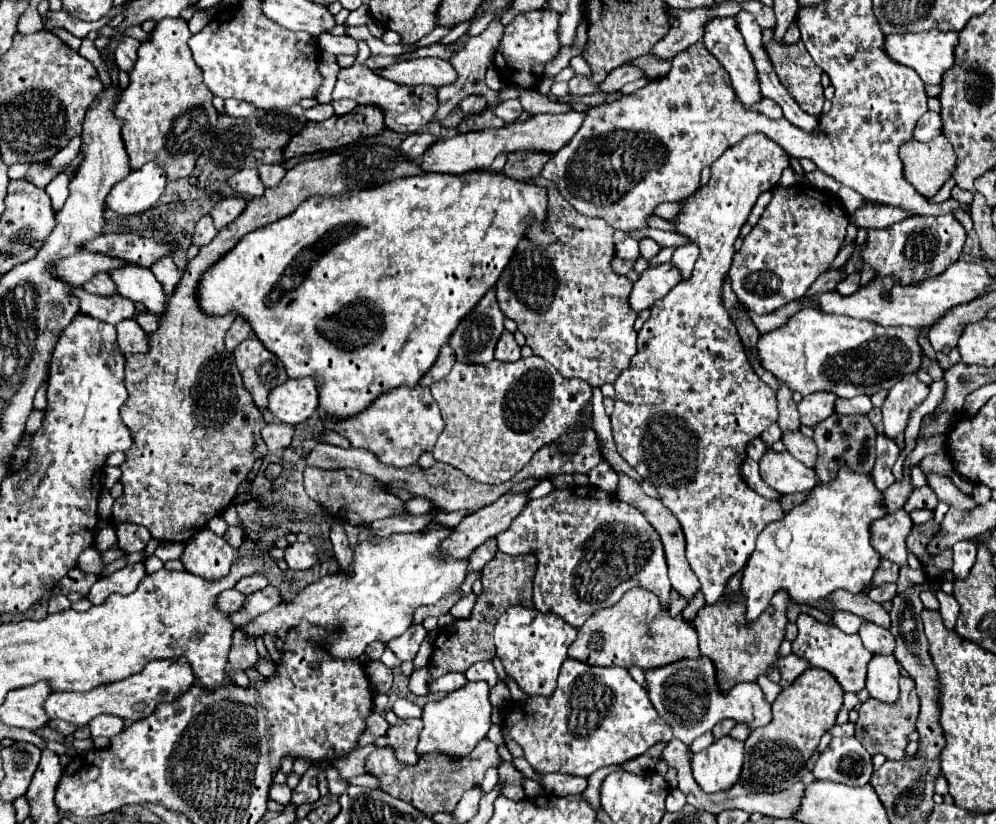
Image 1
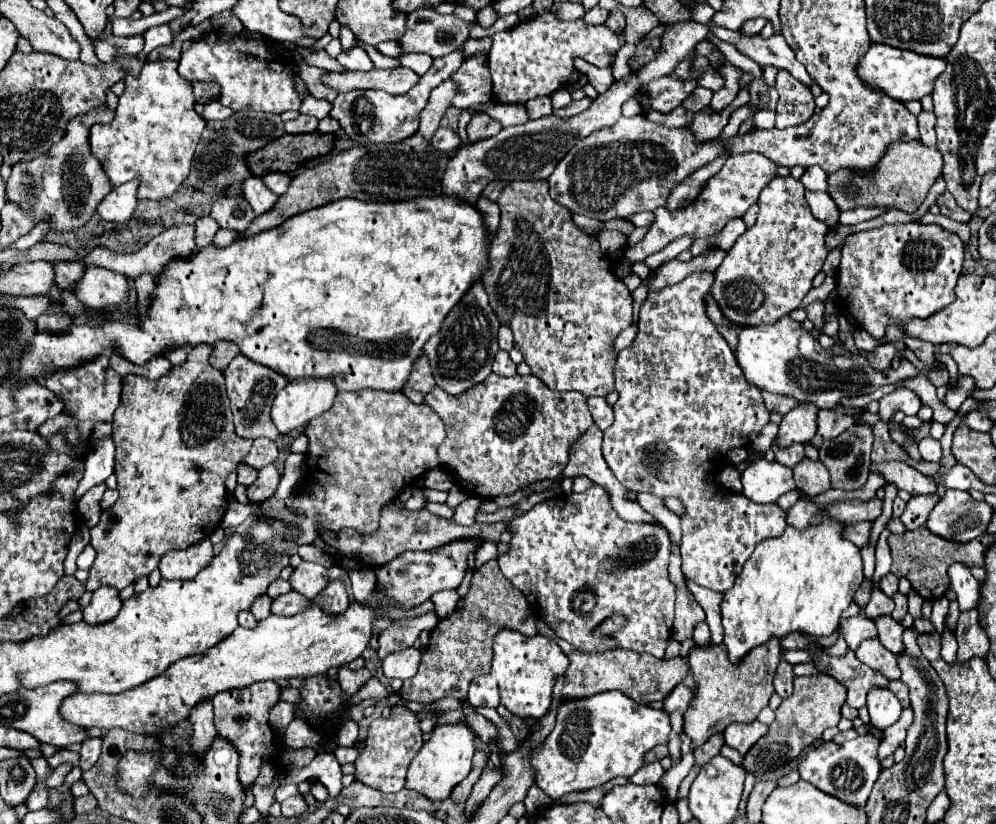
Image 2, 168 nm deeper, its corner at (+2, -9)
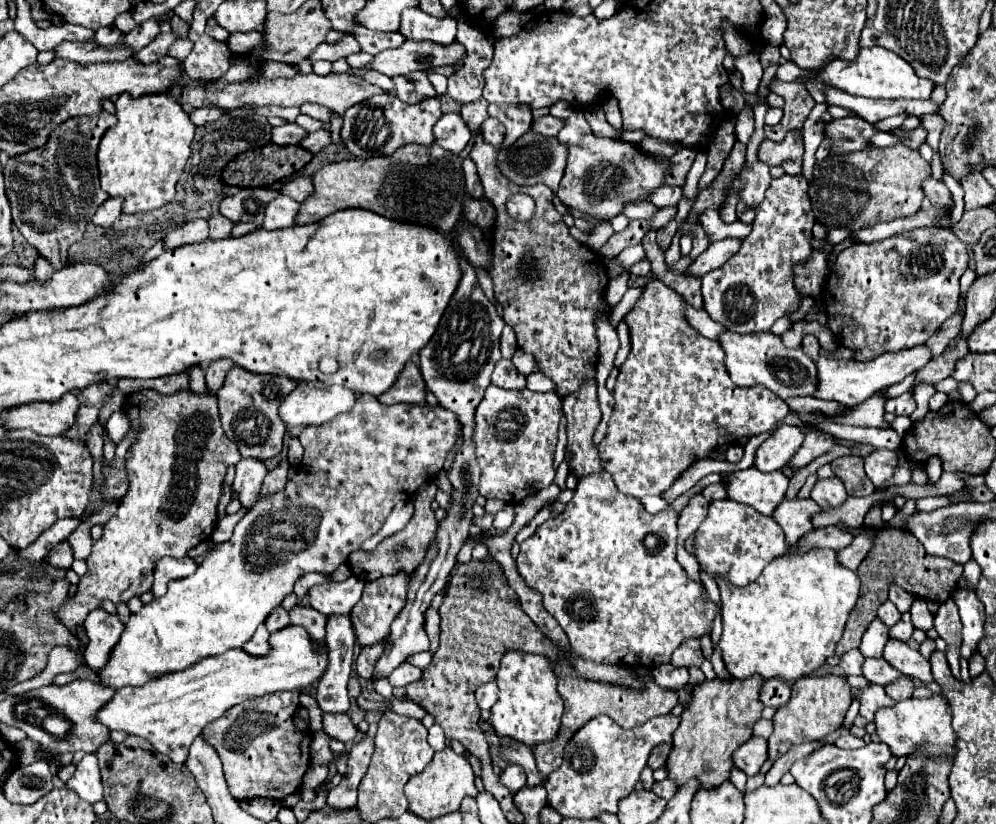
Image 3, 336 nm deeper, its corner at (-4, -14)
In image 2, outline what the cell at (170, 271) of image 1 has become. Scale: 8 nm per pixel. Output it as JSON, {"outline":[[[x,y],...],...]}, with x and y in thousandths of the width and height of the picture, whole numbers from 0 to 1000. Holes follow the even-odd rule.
{"outline":[[[172,421],[166,426],[168,436],[174,441],[174,443],[182,443],[186,438],[186,431],[188,431],[188,424],[186,421]]]}

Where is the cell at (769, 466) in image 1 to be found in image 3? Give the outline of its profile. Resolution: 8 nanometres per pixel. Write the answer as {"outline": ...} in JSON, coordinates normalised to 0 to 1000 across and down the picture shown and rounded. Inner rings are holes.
{"outline":[[[760,568],[726,573],[724,583],[730,592],[732,607],[752,612],[766,626],[772,626],[780,617],[792,587],[792,580],[784,570],[768,575],[768,573],[762,573]]]}

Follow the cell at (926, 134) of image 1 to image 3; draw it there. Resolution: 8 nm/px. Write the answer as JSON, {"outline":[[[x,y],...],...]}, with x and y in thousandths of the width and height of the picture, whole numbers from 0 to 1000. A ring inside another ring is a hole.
{"outline":[[[935,138],[935,141],[927,141],[927,153],[929,153],[929,158],[933,160],[933,165],[931,165],[931,175],[941,184],[941,175],[943,175],[943,163],[945,163],[945,158],[947,158],[947,150],[949,150],[949,146],[943,141],[943,138]]]}

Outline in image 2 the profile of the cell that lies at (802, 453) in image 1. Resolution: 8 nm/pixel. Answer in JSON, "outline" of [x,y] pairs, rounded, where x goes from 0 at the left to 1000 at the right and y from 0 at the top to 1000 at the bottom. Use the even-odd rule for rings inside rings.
{"outline":[[[806,555],[798,567],[798,586],[800,591],[810,601],[822,601],[824,596],[832,593],[832,572],[824,559],[816,559],[812,555]]]}

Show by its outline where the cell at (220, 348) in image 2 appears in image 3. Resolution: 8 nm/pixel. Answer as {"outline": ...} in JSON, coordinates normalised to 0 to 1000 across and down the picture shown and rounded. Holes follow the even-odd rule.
{"outline":[[[218,437],[216,442],[210,442],[210,444],[208,444],[208,449],[206,449],[206,464],[208,464],[210,476],[216,478],[216,476],[224,468],[226,456],[228,456],[228,451],[230,451],[232,447],[234,447],[232,437]]]}

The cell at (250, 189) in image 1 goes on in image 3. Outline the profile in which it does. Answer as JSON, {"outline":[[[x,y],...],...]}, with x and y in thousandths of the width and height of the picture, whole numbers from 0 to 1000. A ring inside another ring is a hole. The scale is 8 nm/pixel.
{"outline":[[[278,238],[272,248],[268,248],[264,277],[278,279],[278,277],[292,277],[296,274],[296,265],[300,260],[300,245],[292,243],[290,238]]]}

